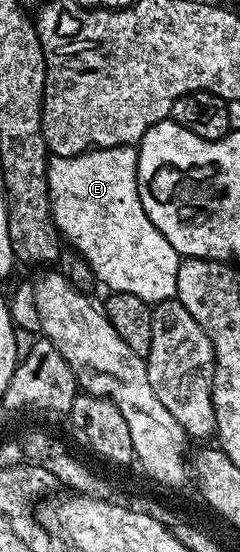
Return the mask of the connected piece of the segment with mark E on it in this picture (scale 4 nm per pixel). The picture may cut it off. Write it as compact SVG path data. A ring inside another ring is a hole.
M120 145L119 147L111 147L110 149L89 149L86 153L80 153L74 157L50 156L47 183L49 184L49 202L51 203L51 211L53 212L53 222L57 225L58 233L67 242L68 248L72 252L78 253L83 259L87 259L91 271L96 275L98 282L102 286L106 285L106 290L114 293L139 295L139 299L150 303L158 303L176 298L177 276L179 275L179 267L183 258L180 253L175 251L175 247L171 247L171 243L167 243L167 239L157 230L155 223L151 223L151 219L139 199L139 187L137 186L137 149L134 146Z

